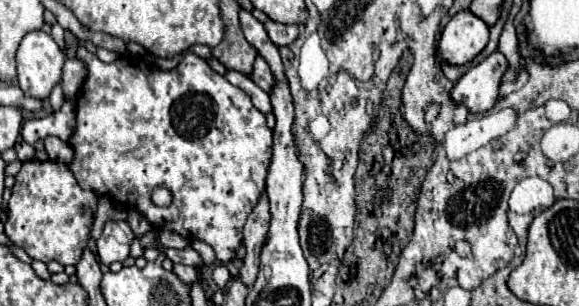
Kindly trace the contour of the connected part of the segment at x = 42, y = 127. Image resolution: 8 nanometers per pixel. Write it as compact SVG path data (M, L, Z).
M66 100L62 104L62 108L46 118L34 118L34 120L26 120L22 126L22 138L28 144L34 144L38 138L46 138L46 136L58 136L60 140L68 142L68 138L72 136L76 126L76 110L74 110L74 102Z

